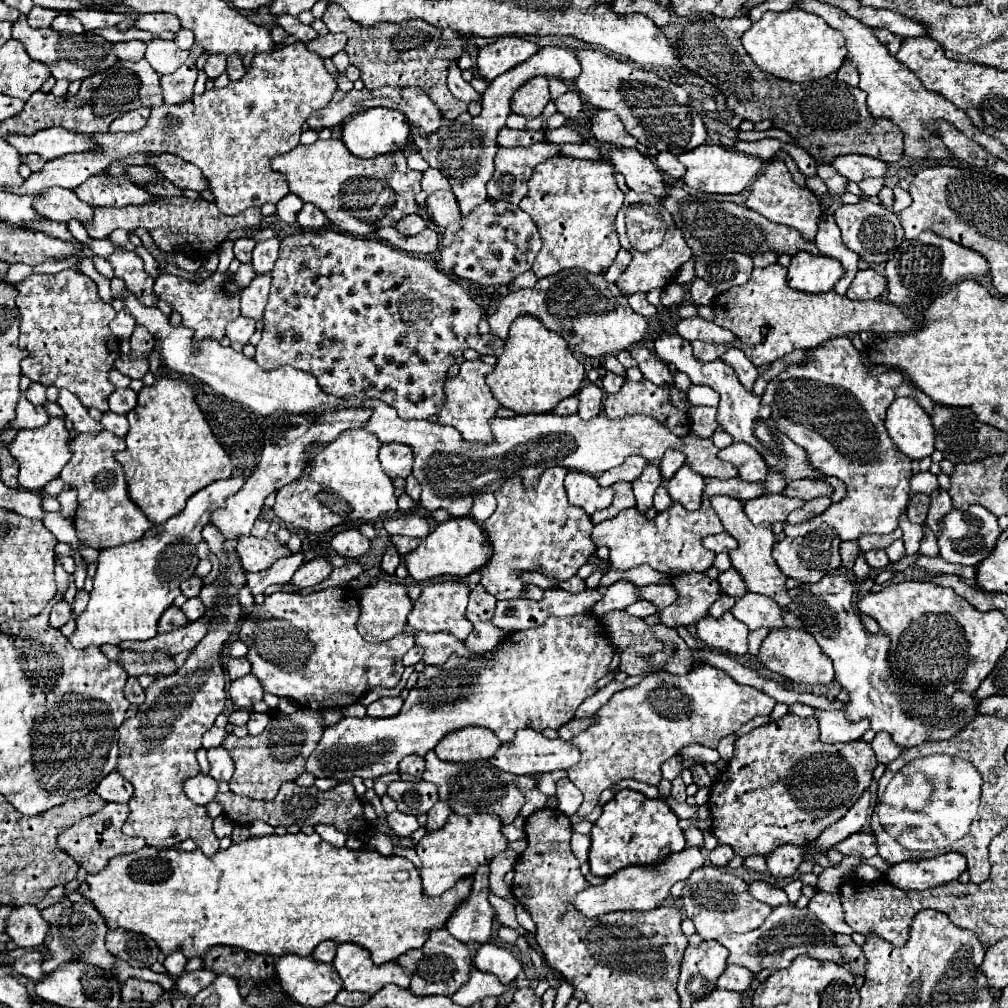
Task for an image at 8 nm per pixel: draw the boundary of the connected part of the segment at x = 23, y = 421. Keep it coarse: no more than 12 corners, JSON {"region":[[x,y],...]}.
{"region":[[19,398],[19,414],[9,424],[15,430],[39,428],[49,420],[43,406]]}

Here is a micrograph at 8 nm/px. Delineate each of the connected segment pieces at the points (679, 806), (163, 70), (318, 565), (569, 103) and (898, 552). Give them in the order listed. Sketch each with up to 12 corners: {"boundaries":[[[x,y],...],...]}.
{"boundaries":[[[671,796],[665,798],[677,818],[697,816],[697,806],[687,802],[675,802]],[[173,40],[145,42],[157,74],[175,72],[189,56]],[[317,556],[301,564],[291,578],[299,588],[321,584],[331,562]],[[569,90],[555,100],[559,114],[575,118],[583,104],[577,92]],[[903,540],[887,546],[887,556],[897,562],[905,556]]]}

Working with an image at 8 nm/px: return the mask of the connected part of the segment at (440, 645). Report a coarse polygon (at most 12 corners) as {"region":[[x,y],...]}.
{"region":[[413,632],[425,664],[443,664],[449,654],[465,654],[461,640]]}

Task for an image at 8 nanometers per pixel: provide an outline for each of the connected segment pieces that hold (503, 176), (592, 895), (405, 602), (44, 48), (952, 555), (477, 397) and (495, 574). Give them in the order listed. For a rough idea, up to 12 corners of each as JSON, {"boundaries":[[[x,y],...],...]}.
{"boundaries":[[[557,144],[503,148],[487,194],[519,204],[537,164],[559,154]],[[701,848],[631,866],[579,892],[587,918],[651,910],[703,864]],[[399,582],[357,592],[357,630],[383,642],[405,630],[413,602]],[[13,22],[13,38],[61,80],[115,64],[111,42]],[[983,506],[951,510],[937,538],[945,562],[979,566],[1001,528]],[[463,362],[447,378],[439,424],[464,440],[491,440],[501,404],[485,376],[493,366]],[[567,468],[507,480],[483,522],[481,570],[497,600],[517,570],[569,580],[595,552],[591,516],[567,502]]]}

